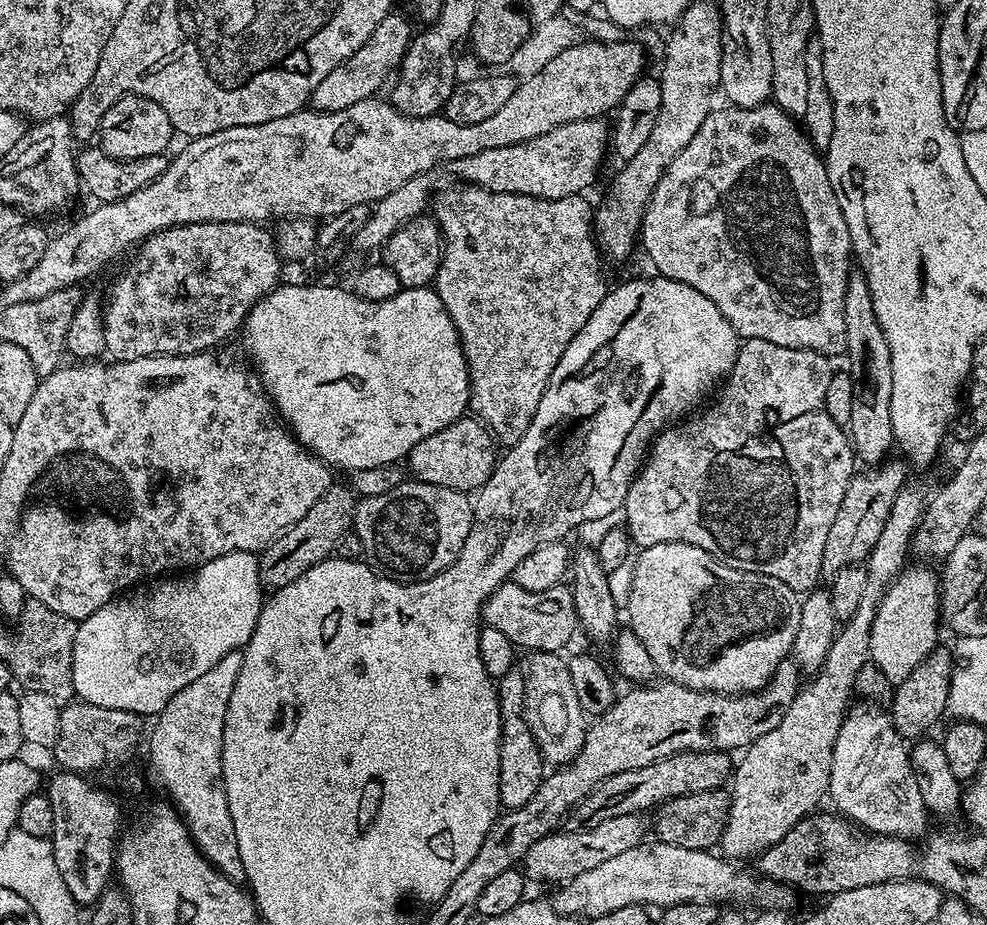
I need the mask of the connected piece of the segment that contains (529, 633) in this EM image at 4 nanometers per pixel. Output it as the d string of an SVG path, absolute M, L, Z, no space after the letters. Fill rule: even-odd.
M505 582L493 590L485 602L482 620L485 625L506 634L506 638L517 649L528 648L529 653L559 653L571 642L572 635L577 635L578 632L572 589L564 582L537 593L524 590L522 586L513 582Z

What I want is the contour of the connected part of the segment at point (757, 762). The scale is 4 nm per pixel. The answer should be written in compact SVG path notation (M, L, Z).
M905 483L894 498L894 506L890 506L890 518L886 518L886 526L882 526L878 543L866 561L868 577L862 603L852 617L843 621L826 654L826 662L811 677L812 682L805 683L796 693L786 718L743 749L744 757L735 765L730 777L728 821L718 845L729 861L740 862L743 856L759 857L774 842L782 842L788 831L803 816L817 811L816 803L828 796L834 742L838 742L838 730L842 730L844 717L853 703L858 670L870 662L870 636L876 611L889 584L904 571L912 535L924 517L926 492L924 496L923 490L912 483Z

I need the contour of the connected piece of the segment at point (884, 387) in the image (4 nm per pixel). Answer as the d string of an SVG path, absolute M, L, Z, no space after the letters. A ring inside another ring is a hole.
M854 270L848 275L846 282L846 346L844 347L849 364L847 371L852 373L854 382L854 403L850 414L850 422L846 425L848 439L852 442L853 453L861 465L875 466L889 459L892 438L890 422L890 398L894 394L894 374L890 370L890 342L886 342L886 334L882 334L882 326L878 326L878 314L874 314L874 298L870 298L870 286L864 273Z

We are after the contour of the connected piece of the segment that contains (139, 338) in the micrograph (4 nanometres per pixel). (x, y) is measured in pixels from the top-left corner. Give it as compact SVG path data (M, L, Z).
M202 222L201 224L183 224L167 228L161 232L155 232L149 236L143 244L135 249L132 261L124 268L124 273L112 284L112 293L106 296L106 323L104 333L108 335L107 351L112 352L111 359L119 362L121 360L137 360L147 356L189 356L195 352L206 352L215 349L231 332L239 333L245 320L248 319L250 310L263 296L268 295L273 288L281 283L280 264L282 257L276 248L276 237L267 227L259 223L235 224L234 222Z

